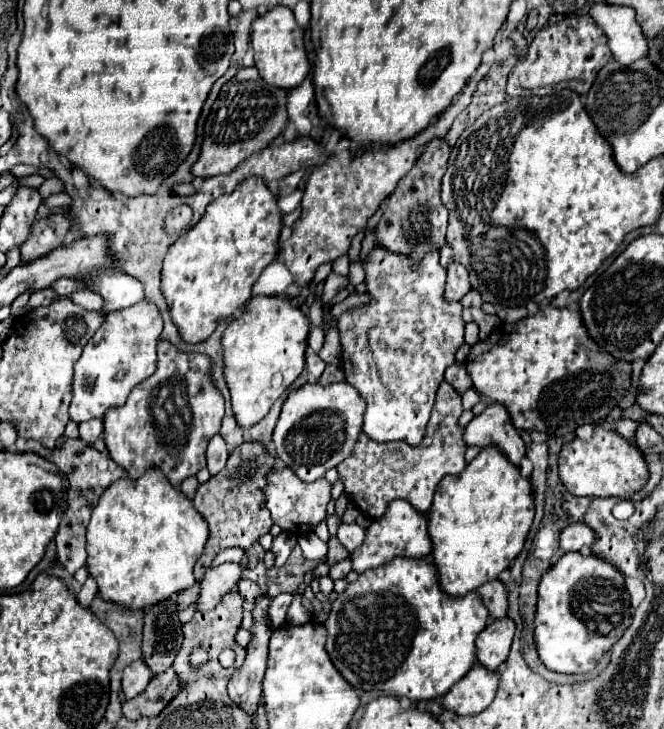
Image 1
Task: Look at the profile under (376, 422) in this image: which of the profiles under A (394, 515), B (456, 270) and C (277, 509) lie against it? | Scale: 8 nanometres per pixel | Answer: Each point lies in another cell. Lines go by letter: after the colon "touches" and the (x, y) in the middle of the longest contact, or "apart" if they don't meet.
A: apart
B: touches (444, 289)
C: apart

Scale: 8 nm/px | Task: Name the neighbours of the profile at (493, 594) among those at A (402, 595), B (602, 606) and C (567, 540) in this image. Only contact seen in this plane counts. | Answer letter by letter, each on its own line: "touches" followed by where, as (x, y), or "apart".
A: touches (483, 605)
B: apart
C: apart

